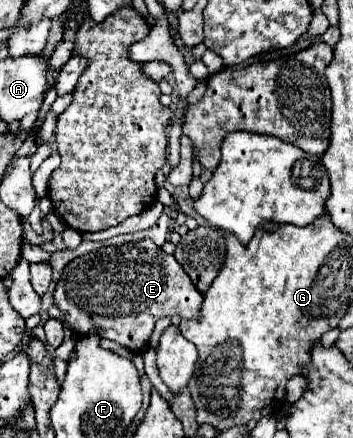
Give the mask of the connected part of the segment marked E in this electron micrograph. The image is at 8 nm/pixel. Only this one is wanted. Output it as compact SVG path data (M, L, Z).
M140 239L118 247L102 247L70 261L56 283L54 305L66 315L76 335L100 327L102 337L142 353L160 317L178 313L182 319L196 319L202 293L190 283L174 255L166 255L152 239Z

